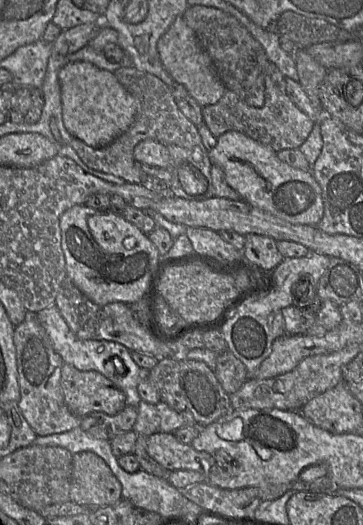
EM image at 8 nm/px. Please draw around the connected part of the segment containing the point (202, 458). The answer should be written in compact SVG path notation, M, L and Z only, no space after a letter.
M154 433L146 439L148 454L169 471L193 470L204 475L209 475L213 465L217 465L214 457L207 452L197 451L191 444L180 442L173 433Z

